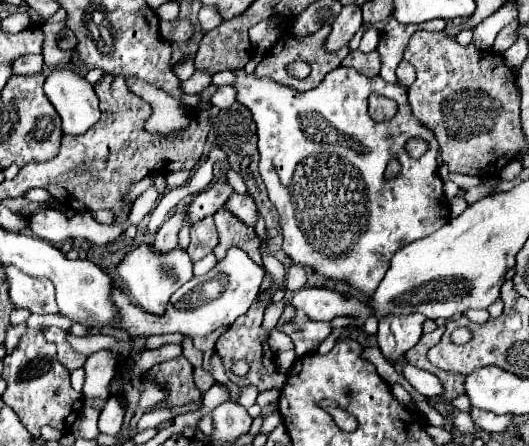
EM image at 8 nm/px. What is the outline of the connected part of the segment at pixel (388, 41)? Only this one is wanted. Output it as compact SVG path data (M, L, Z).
M388 18L382 26L380 26L380 44L378 44L378 54L382 60L382 68L380 68L380 76L386 82L396 82L396 66L402 60L402 54L408 46L408 38L412 38L412 34L416 30L444 30L446 22L444 20L428 20L424 24L400 24L394 18Z

